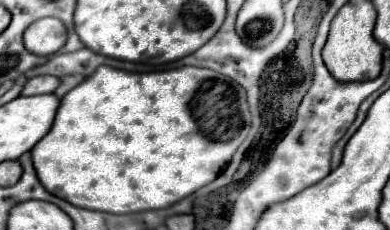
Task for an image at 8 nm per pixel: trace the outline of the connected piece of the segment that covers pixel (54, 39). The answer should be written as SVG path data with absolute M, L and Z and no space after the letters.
M44 17L44 19L34 21L24 31L24 45L30 53L48 57L64 47L66 37L68 37L68 33L66 33L66 27L60 19Z

